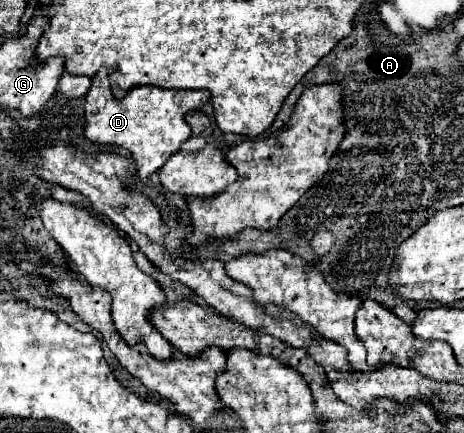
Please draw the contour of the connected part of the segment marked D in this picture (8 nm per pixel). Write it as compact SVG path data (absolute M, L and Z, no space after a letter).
M101 68L85 100L85 138L103 146L117 146L129 150L137 164L137 176L147 178L157 172L173 152L189 138L189 126L185 114L202 108L209 102L209 90L163 90L157 86L137 86L123 98L115 98L111 92L109 74Z

